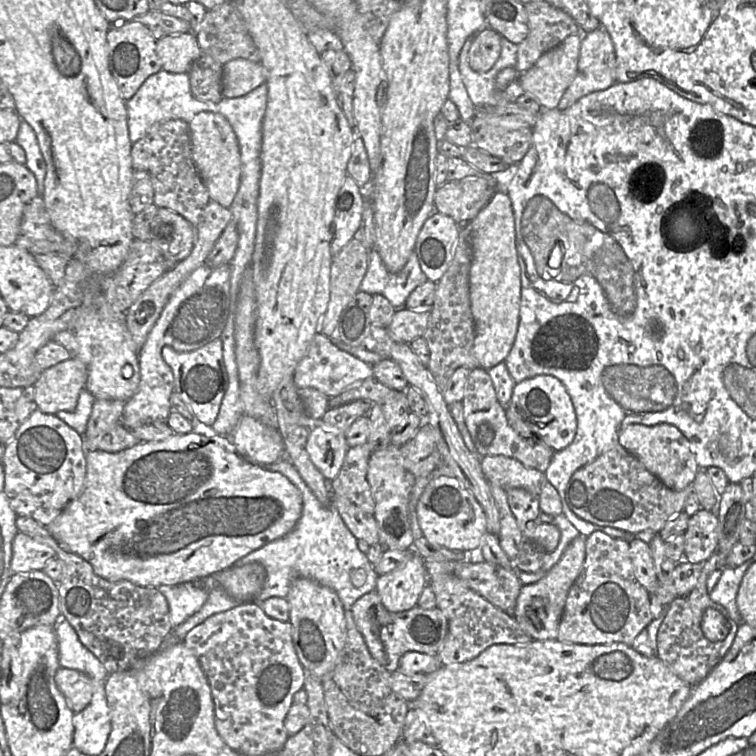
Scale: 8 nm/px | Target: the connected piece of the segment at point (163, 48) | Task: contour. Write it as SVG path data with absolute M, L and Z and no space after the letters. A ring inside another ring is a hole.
M193 33L165 36L156 43L156 54L162 70L170 73L188 72L201 53Z

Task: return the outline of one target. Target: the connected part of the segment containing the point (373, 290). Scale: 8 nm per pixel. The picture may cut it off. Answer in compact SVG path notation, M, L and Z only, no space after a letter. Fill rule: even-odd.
M377 250L369 253L366 274L360 289L368 294L384 296L396 309L403 308L410 293L427 281L415 253L398 273L387 270Z

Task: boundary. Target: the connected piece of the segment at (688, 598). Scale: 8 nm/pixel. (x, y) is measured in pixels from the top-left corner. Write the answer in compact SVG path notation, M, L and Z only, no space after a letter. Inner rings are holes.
M716 552L704 563L696 586L686 596L678 596L668 604L657 632L656 657L662 660L673 673L689 685L697 685L714 669L730 649L739 624L733 621L721 605L709 597L707 578L716 568L725 567L727 556L719 556Z

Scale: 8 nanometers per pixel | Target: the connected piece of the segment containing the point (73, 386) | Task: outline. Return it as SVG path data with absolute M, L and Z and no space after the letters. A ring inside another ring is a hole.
M75 357L44 370L33 385L37 410L45 414L74 411L87 375L86 365Z

